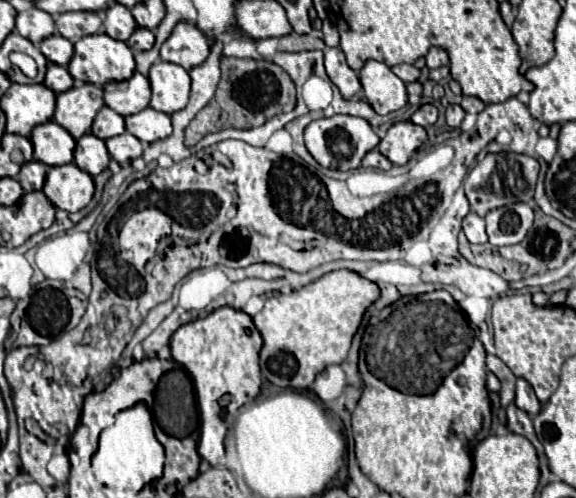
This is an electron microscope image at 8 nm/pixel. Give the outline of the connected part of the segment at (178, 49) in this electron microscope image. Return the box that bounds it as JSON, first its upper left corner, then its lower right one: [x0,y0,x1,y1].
[161,23,213,69]

